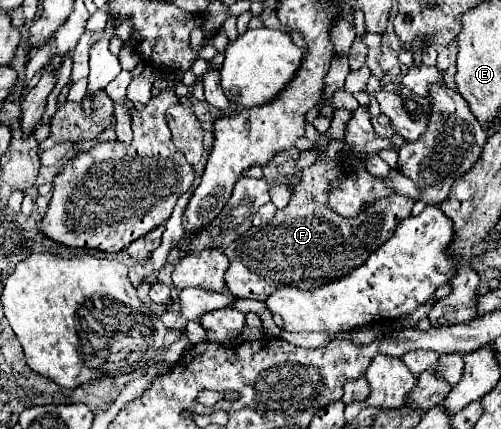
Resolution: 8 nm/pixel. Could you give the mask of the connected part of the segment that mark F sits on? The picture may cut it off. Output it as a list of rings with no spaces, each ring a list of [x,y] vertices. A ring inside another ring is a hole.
[[[316,159],[302,171],[300,185],[292,187],[292,199],[286,209],[278,211],[264,227],[252,227],[236,243],[224,247],[230,261],[226,271],[226,287],[240,299],[264,301],[274,287],[320,287],[332,279],[340,279],[360,267],[372,251],[384,245],[400,221],[410,217],[414,201],[402,195],[390,195],[354,219],[344,219],[328,207],[328,191],[336,183],[340,161]]]

